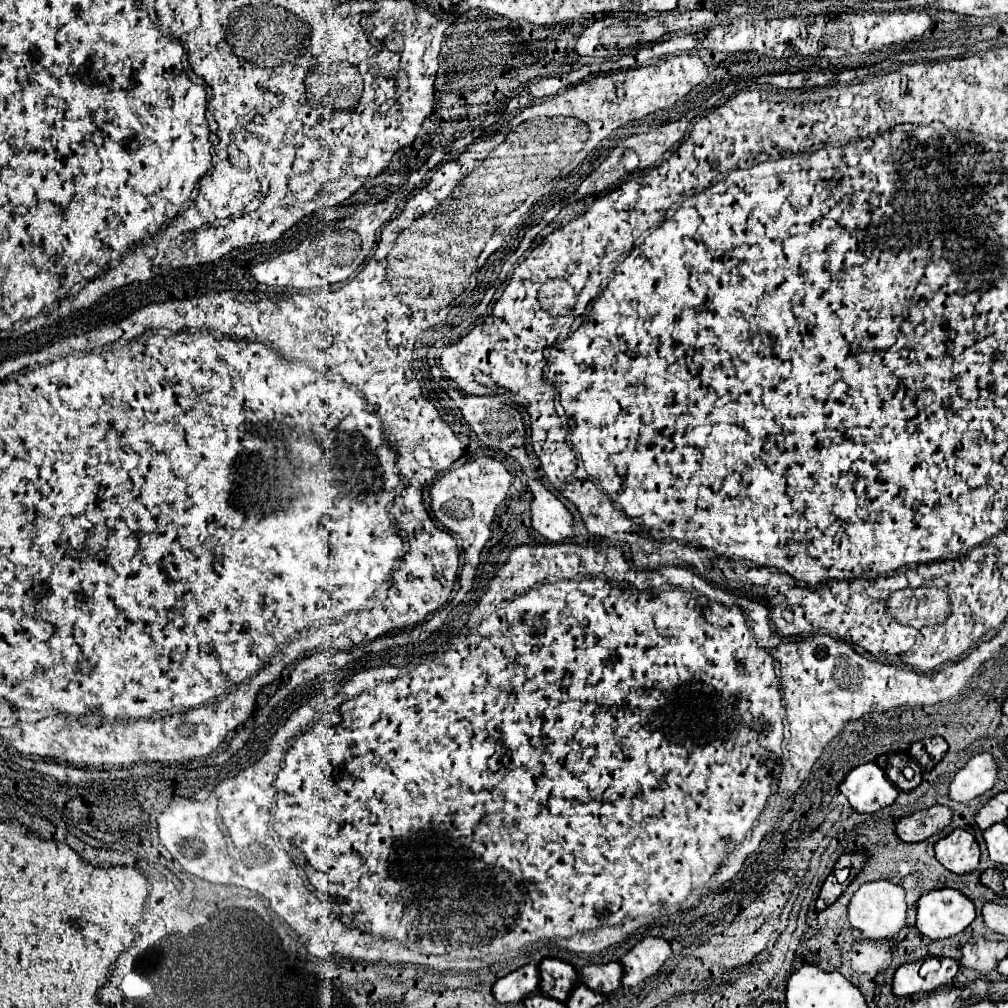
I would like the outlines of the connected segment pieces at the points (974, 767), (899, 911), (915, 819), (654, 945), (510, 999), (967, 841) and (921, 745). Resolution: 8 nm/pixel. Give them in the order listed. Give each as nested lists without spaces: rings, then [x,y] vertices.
[[[980,753],[972,757],[954,777],[950,785],[950,799],[972,801],[990,791],[998,781],[998,761],[992,753]]]
[[[872,881],[864,883],[850,899],[848,903],[848,917],[850,925],[858,929],[866,939],[892,939],[906,927],[906,897],[904,889],[900,885],[894,885],[890,881]]]
[[[934,805],[924,811],[916,811],[900,819],[896,833],[902,841],[924,841],[952,823],[952,809],[946,805]]]
[[[660,937],[642,939],[620,961],[624,965],[624,977],[622,977],[624,983],[622,985],[634,987],[640,981],[652,977],[670,955],[672,955],[672,949],[670,949],[668,941],[664,941]]]
[[[524,965],[518,971],[496,981],[492,993],[498,1003],[522,1003],[540,989],[540,971],[536,965]]]
[[[954,829],[948,837],[936,843],[936,859],[952,873],[972,873],[980,865],[980,847],[972,833]]]
[[[942,737],[922,739],[922,741],[908,747],[908,755],[912,759],[916,759],[920,763],[920,767],[926,769],[926,771],[934,769],[934,765],[942,761],[946,751],[948,751],[948,743]]]

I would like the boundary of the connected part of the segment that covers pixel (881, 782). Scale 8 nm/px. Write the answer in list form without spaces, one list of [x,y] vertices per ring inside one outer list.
[[[876,763],[854,767],[842,781],[840,791],[848,797],[850,805],[858,813],[876,813],[890,807],[900,793]]]

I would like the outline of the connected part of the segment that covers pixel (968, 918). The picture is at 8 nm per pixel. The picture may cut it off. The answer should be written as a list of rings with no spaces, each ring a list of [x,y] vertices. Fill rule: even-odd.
[[[936,889],[918,899],[916,927],[930,939],[962,933],[976,919],[976,905],[958,889]]]

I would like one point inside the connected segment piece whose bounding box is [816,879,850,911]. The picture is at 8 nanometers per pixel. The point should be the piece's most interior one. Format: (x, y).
(831, 890)

